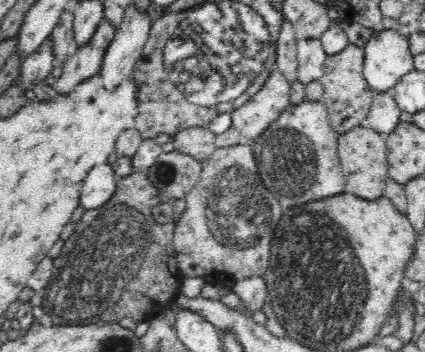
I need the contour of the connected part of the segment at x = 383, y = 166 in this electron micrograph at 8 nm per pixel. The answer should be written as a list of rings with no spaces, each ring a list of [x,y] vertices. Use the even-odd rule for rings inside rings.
[[[362,125],[339,136],[338,156],[346,181],[346,193],[370,201],[383,196],[389,179],[387,138]]]

